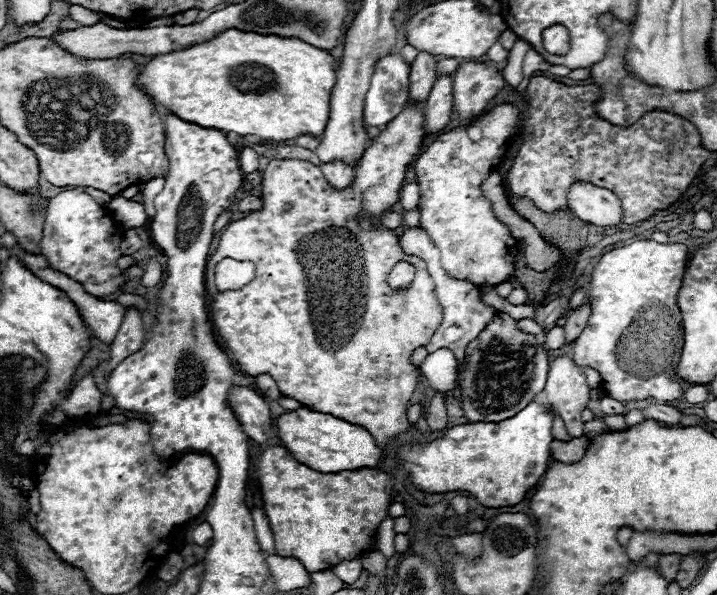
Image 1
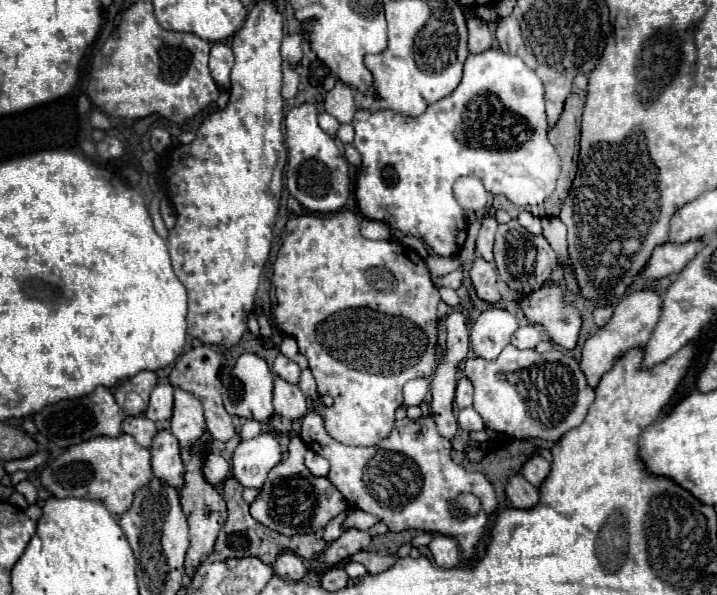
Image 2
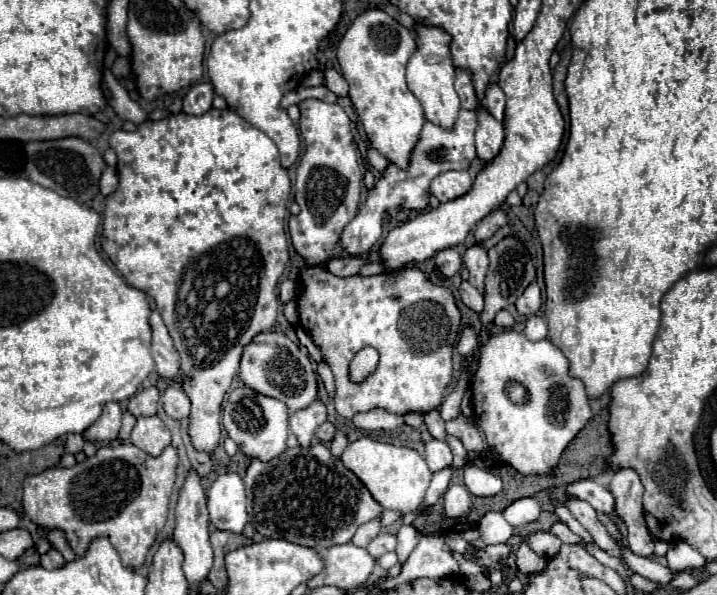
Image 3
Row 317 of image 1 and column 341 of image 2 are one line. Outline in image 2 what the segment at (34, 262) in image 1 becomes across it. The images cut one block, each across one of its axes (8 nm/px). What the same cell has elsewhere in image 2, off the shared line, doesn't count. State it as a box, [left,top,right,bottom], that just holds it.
[324,80,356,124]

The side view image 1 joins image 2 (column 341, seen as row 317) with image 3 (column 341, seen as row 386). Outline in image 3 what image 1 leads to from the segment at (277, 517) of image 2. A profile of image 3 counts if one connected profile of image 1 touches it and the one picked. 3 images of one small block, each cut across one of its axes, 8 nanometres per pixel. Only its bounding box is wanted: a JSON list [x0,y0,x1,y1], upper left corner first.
[244,442,384,550]

